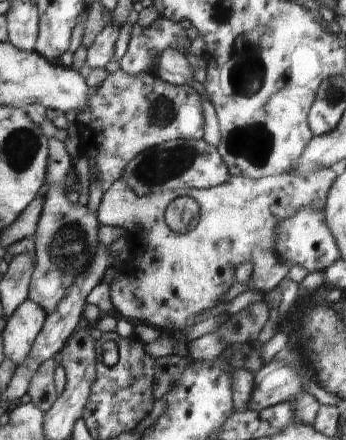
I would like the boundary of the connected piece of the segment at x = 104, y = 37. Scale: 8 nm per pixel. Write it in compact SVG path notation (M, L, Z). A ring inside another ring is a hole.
M109 22L97 34L93 45L87 49L87 58L80 69L81 75L87 75L90 69L105 68L110 59L114 59L115 42L119 37L120 28L115 22Z

